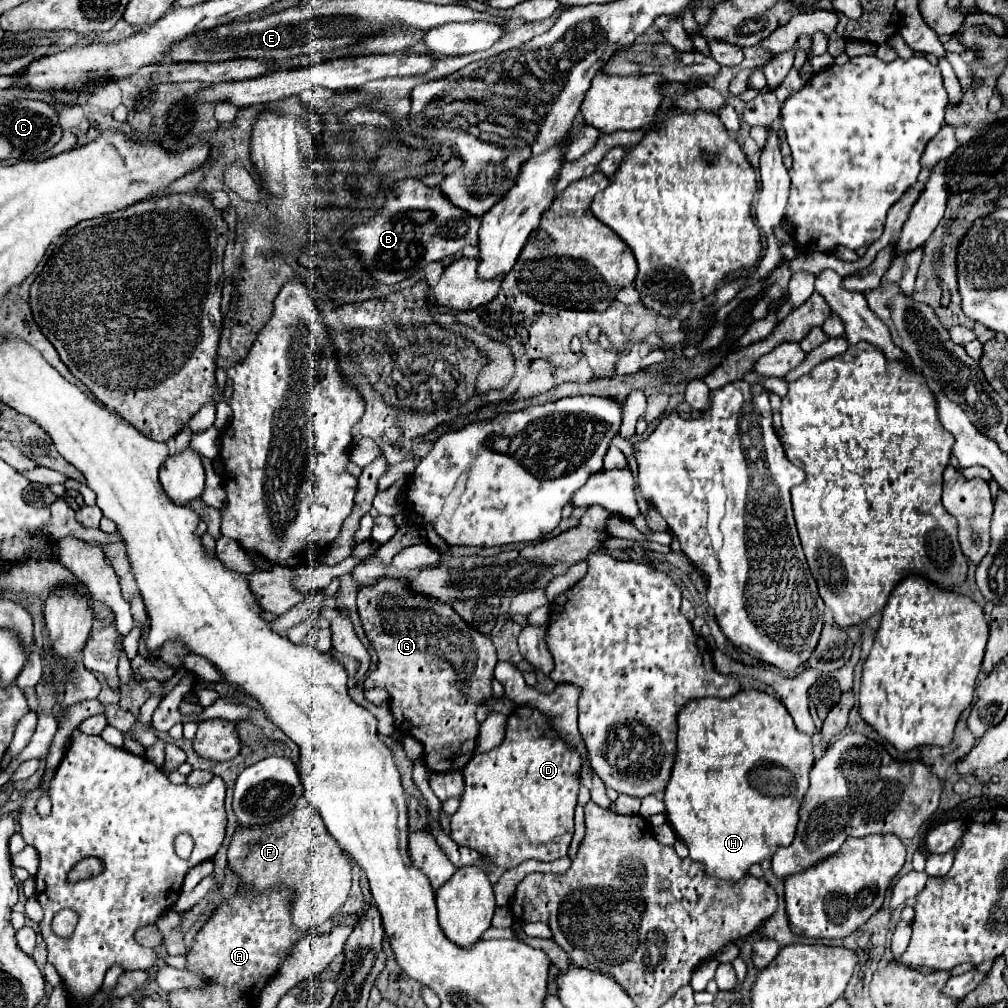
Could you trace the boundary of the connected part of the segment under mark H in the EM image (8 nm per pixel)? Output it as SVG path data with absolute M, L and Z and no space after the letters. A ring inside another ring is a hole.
M740 691L726 701L714 697L690 701L678 713L678 753L664 791L666 819L676 837L688 847L690 857L704 865L706 875L738 881L752 865L772 859L780 847L792 843L812 763L810 735L796 731L790 713L774 695Z

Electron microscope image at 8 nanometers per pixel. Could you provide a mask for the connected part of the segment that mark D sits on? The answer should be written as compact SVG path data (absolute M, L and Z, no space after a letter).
M518 707L514 715L508 717L506 739L502 745L488 753L474 755L464 767L462 775L466 781L464 795L460 799L458 811L452 815L450 837L458 845L466 845L478 851L490 861L490 865L512 869L526 859L556 861L568 853L574 835L574 807L578 797L578 779L574 773L580 771L582 757L572 753L548 727L546 717L532 707Z

